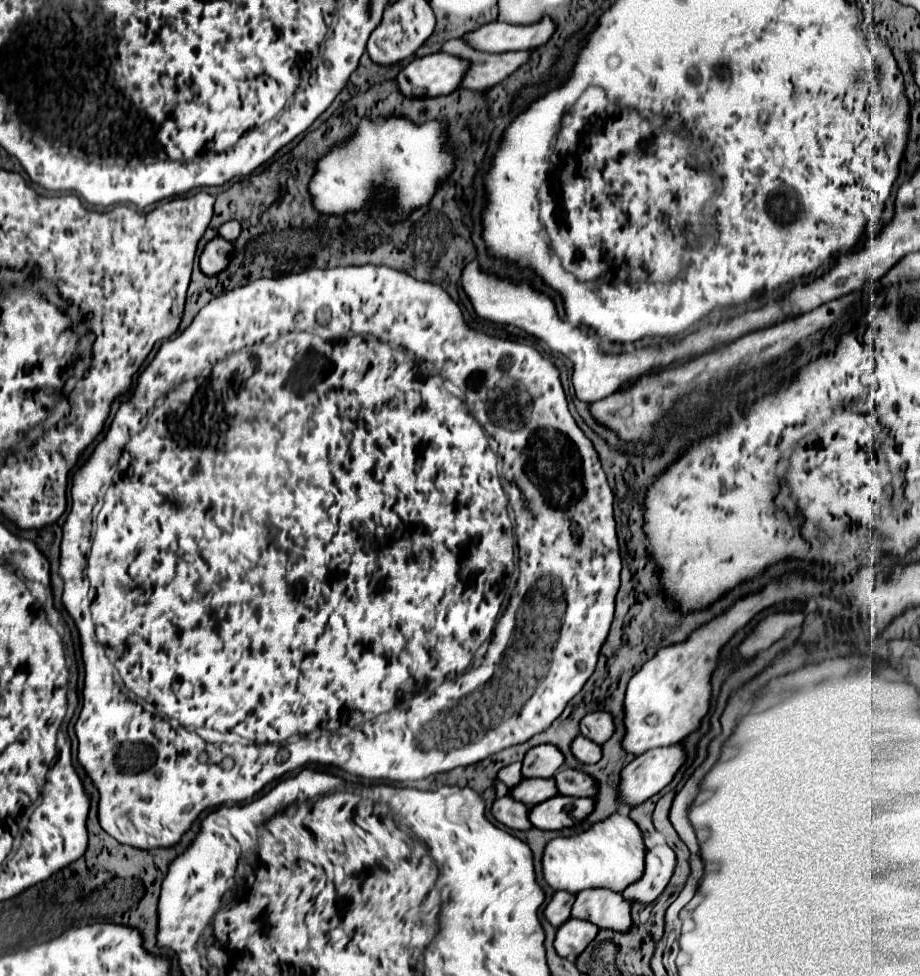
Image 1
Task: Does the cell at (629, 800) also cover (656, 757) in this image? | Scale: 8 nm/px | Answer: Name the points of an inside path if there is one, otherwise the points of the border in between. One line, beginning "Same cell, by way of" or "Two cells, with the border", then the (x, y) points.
Same cell, by way of (649, 781)

